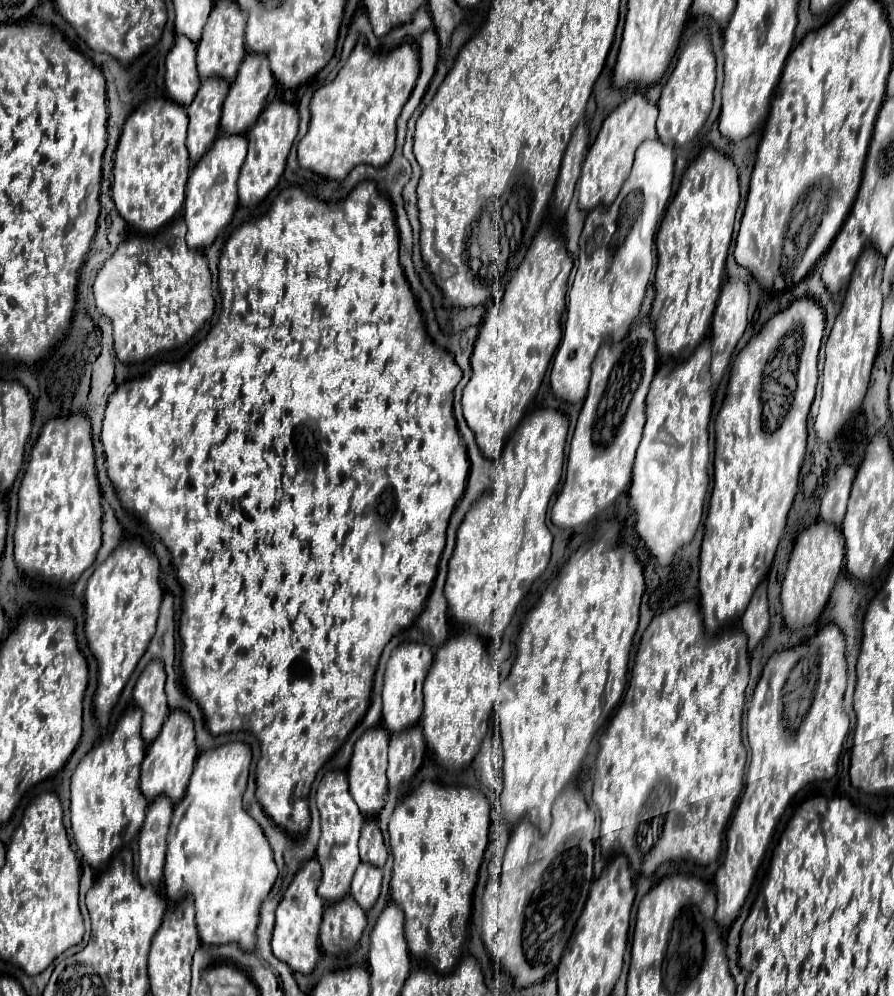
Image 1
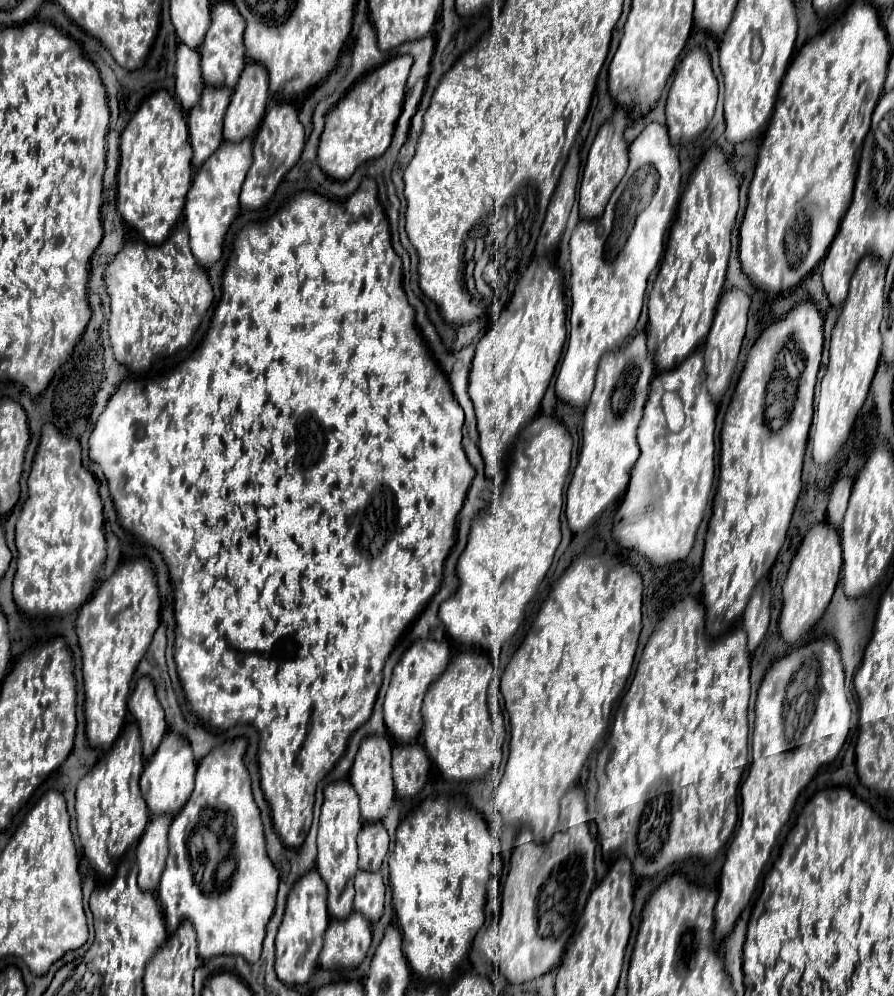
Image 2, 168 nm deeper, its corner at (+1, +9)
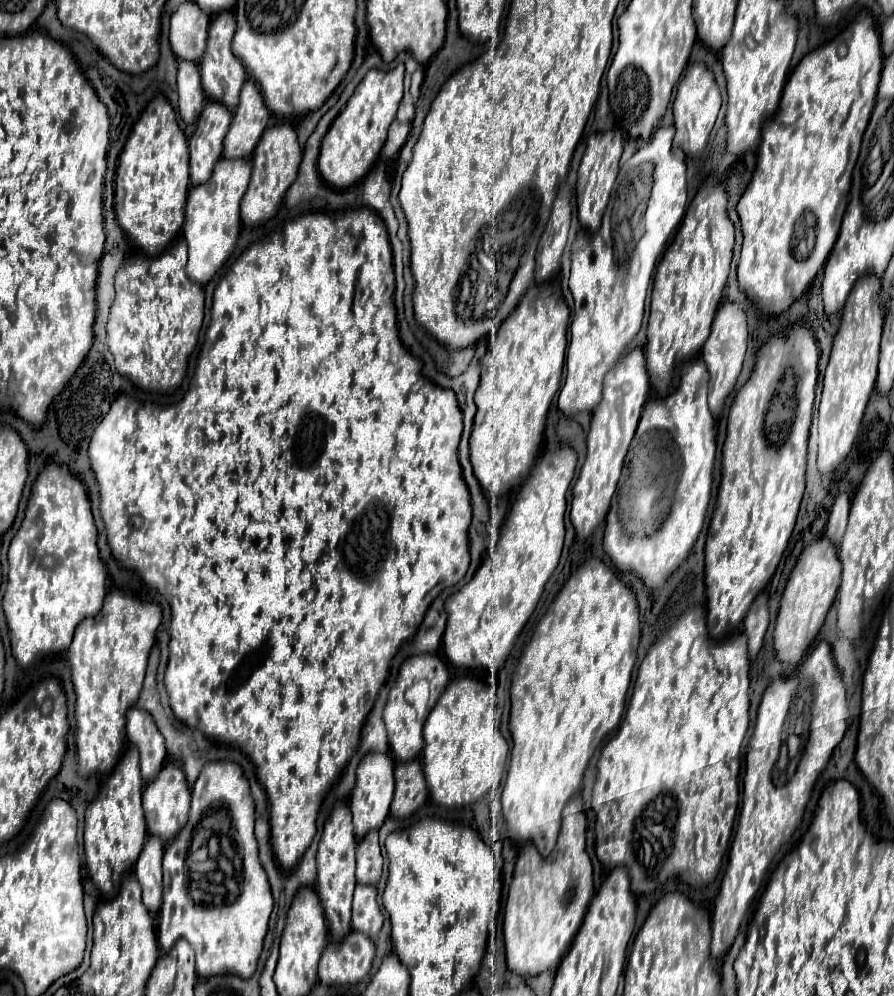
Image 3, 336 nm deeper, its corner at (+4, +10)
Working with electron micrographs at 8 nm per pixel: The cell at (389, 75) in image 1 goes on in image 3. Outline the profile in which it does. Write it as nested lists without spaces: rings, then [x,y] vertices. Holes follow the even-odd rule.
[[[398,65],[388,73],[370,69],[368,75],[362,79],[362,83],[356,87],[348,105],[334,119],[332,127],[322,139],[318,171],[326,185],[346,189],[366,177],[366,173],[380,155],[380,149],[388,135],[388,127],[396,119],[396,111],[402,101],[402,89],[404,89],[402,81],[404,81],[404,65]]]

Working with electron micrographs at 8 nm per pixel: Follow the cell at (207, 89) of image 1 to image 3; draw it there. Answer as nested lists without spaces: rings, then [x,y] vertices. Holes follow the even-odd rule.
[[[208,101],[190,139],[190,181],[202,185],[212,177],[216,161],[222,157],[222,141],[230,127],[232,113],[216,103]]]

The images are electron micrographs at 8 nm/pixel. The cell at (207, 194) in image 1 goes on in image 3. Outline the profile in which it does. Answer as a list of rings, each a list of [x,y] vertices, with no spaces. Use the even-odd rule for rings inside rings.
[[[220,159],[212,179],[188,193],[184,221],[184,239],[188,243],[186,275],[198,285],[206,285],[234,251],[240,233],[240,201],[248,189],[250,169],[252,165],[246,159]]]

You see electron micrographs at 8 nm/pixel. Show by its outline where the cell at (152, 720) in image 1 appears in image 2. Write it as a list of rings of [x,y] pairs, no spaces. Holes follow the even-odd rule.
[[[141,676],[137,680],[137,686],[129,698],[129,710],[141,730],[143,754],[149,758],[153,756],[153,750],[157,750],[161,738],[167,734],[165,712],[159,704],[155,682],[149,676]]]

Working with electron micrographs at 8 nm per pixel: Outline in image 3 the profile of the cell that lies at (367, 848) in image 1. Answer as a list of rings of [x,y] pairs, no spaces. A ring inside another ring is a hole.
[[[378,831],[368,833],[358,841],[356,849],[356,881],[362,885],[374,885],[382,875],[382,853],[378,845]]]

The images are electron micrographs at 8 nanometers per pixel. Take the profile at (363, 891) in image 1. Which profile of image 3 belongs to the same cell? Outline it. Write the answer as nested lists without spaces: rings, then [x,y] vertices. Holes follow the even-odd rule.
[[[356,885],[352,901],[352,929],[374,939],[382,929],[382,911],[376,903],[376,889],[370,885]]]

